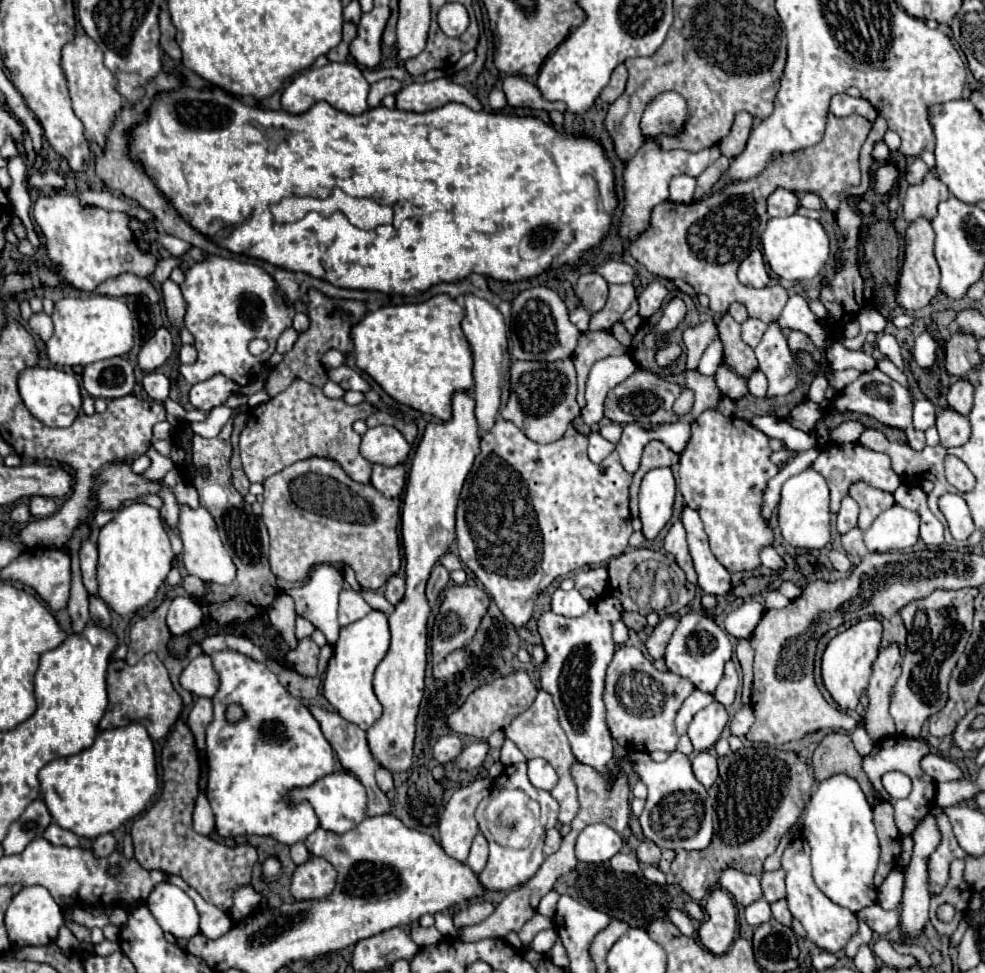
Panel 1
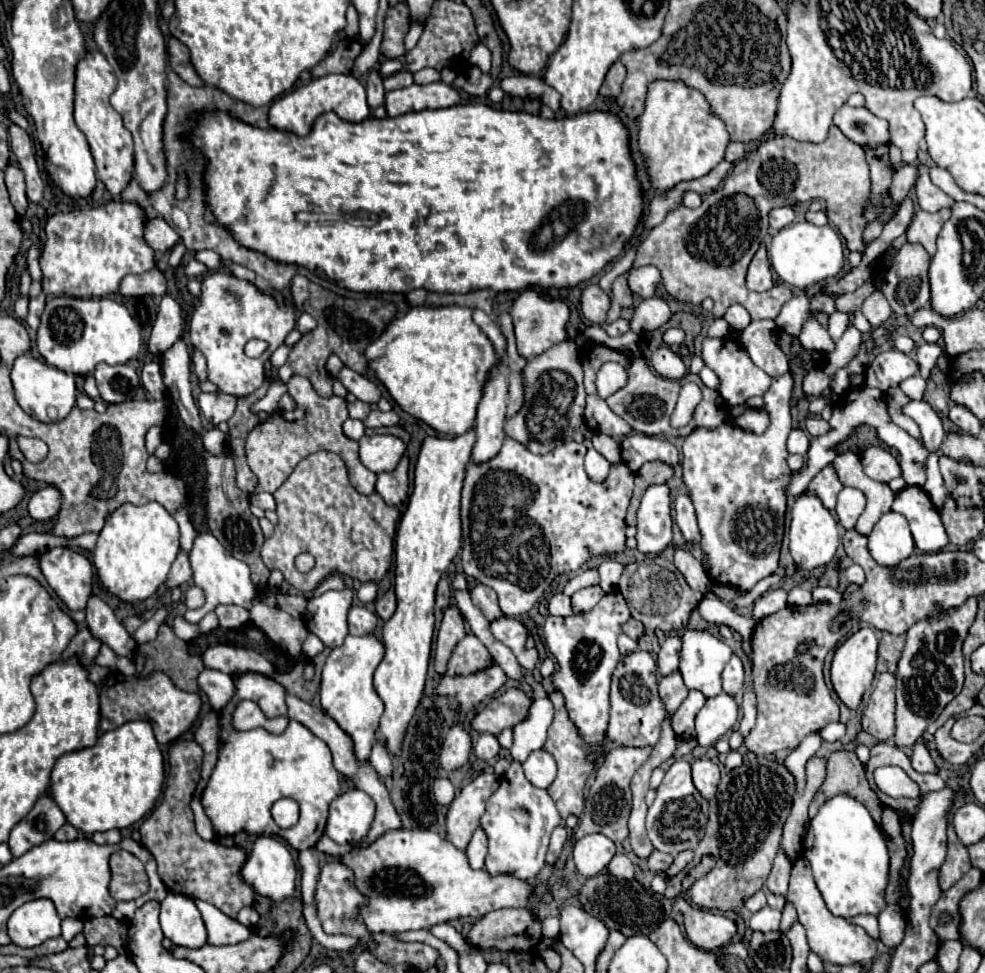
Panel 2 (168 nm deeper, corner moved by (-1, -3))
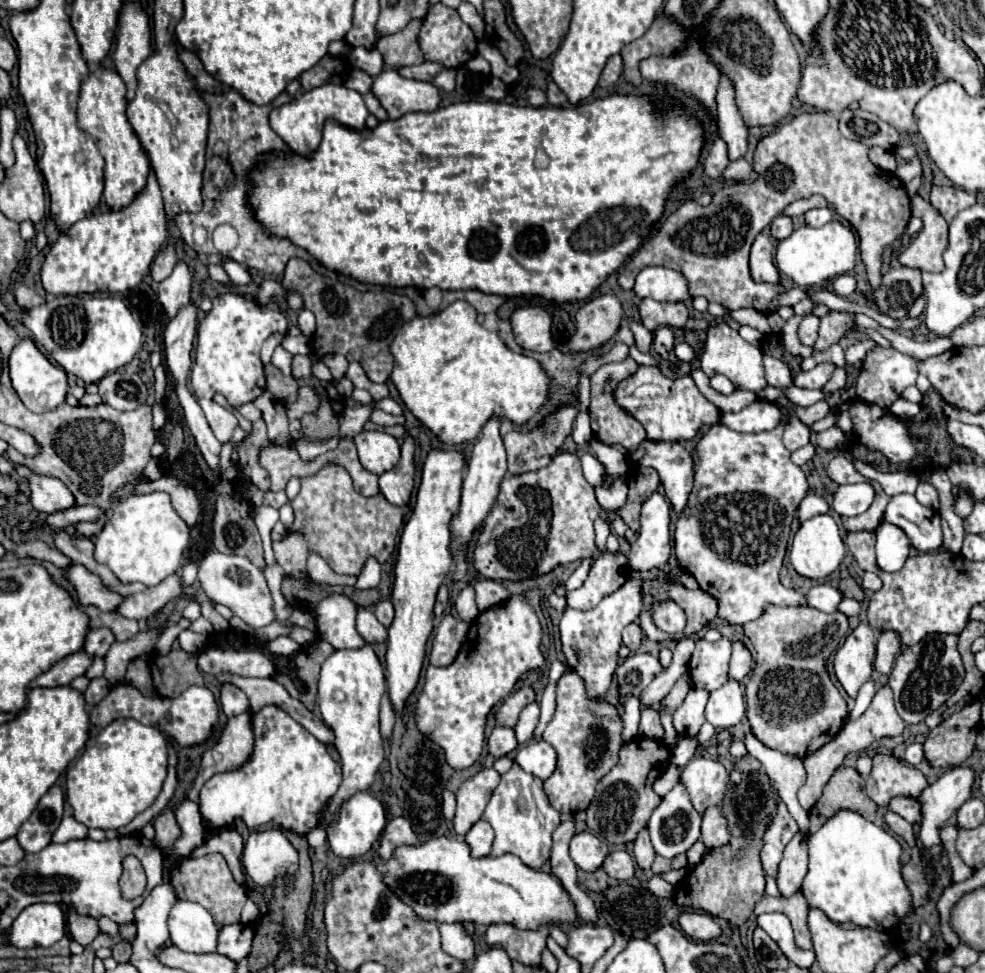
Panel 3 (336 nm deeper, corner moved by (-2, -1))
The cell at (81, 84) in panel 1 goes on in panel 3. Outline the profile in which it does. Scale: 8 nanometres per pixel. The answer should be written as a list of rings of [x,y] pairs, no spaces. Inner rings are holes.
[[[100,64],[90,66],[90,74],[80,84],[80,98],[78,98],[78,128],[88,132],[102,158],[104,158],[104,202],[112,210],[120,210],[128,206],[134,196],[144,188],[146,176],[148,176],[148,158],[138,142],[138,138],[132,132],[132,126],[126,118],[126,86],[122,78]]]

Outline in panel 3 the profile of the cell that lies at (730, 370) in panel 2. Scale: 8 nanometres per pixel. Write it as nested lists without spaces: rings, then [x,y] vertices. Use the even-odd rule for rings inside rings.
[[[720,324],[716,328],[708,328],[706,344],[704,344],[702,358],[700,358],[700,368],[706,372],[706,376],[724,374],[734,384],[734,388],[738,388],[738,390],[760,392],[760,390],[766,388],[760,348],[746,342],[746,340],[742,340],[740,334],[736,330],[732,330],[732,328],[728,328],[726,324]]]

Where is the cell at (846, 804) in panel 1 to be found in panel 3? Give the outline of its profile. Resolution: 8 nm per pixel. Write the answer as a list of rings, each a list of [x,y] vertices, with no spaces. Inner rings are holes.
[[[840,810],[814,834],[808,834],[810,864],[802,884],[802,894],[808,904],[824,910],[836,924],[848,920],[874,928],[890,930],[906,916],[910,908],[910,892],[900,874],[902,848],[894,836],[868,822],[852,810]]]

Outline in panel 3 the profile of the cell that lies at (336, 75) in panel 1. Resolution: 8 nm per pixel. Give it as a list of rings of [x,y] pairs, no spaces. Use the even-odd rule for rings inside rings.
[[[328,82],[328,84],[322,84],[318,88],[304,92],[298,100],[292,100],[288,104],[282,104],[280,108],[274,108],[270,112],[270,124],[272,124],[272,130],[288,144],[288,148],[292,152],[298,152],[302,156],[310,156],[320,144],[322,128],[324,128],[324,122],[328,118],[338,120],[342,126],[348,126],[354,130],[364,130],[368,114],[370,112],[364,104],[362,94],[358,94],[352,88]]]

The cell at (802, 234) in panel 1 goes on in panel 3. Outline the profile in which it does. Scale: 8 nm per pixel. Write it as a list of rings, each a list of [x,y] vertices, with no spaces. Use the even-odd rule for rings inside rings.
[[[832,220],[820,228],[802,226],[794,230],[788,238],[778,242],[776,266],[782,274],[790,276],[798,286],[816,286],[834,276],[852,272],[856,260],[856,248],[858,246],[854,232],[838,220]]]

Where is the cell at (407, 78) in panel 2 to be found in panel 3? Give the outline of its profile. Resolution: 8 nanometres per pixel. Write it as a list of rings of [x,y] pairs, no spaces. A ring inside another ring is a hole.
[[[422,62],[422,64],[418,64],[418,66],[398,68],[398,74],[400,74],[400,76],[404,76],[404,78],[430,82],[430,80],[432,80],[440,70],[442,70],[442,64],[436,64],[436,62]]]

